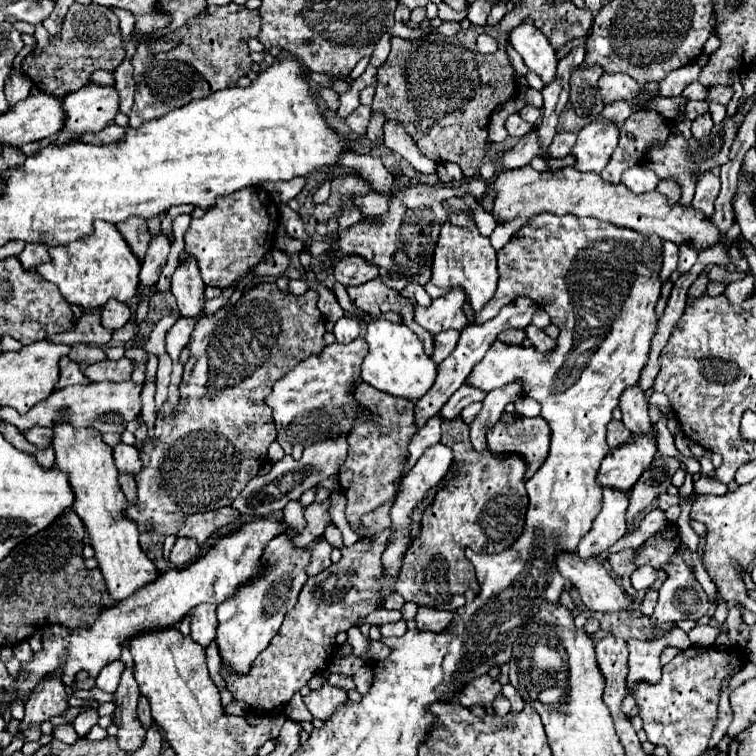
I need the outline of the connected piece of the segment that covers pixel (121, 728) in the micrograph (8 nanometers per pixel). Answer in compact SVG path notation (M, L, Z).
M126 646L122 648L122 662L126 664L126 670L124 670L120 686L116 690L114 724L118 726L118 734L116 734L118 746L126 754L132 754L144 742L146 730L142 728L142 724L136 716L136 704L138 704L138 698L140 698L140 690L138 690L138 684L134 680L134 672L132 672L134 664L132 664L130 650Z

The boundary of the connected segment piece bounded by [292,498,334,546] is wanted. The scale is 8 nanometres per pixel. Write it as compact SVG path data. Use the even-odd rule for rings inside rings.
M330 498L324 502L312 502L304 508L306 526L292 536L292 544L296 546L310 546L316 540L324 538L326 526L334 524L330 516Z

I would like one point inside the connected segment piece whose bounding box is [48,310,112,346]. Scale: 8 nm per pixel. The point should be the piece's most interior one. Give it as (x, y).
(88, 329)

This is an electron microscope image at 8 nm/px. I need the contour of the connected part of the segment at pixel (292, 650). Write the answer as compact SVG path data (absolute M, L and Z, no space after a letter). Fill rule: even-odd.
M384 530L374 538L364 538L348 548L342 548L338 564L332 564L314 578L308 578L296 606L286 614L280 632L254 660L254 666L246 676L232 676L228 674L228 668L222 666L226 688L236 700L246 702L254 712L268 714L278 706L286 706L294 692L306 686L316 672L326 668L336 648L334 636L350 630L360 618L368 616L378 608L378 604L382 604L382 552L384 544L388 544L388 536L392 536L392 530Z

